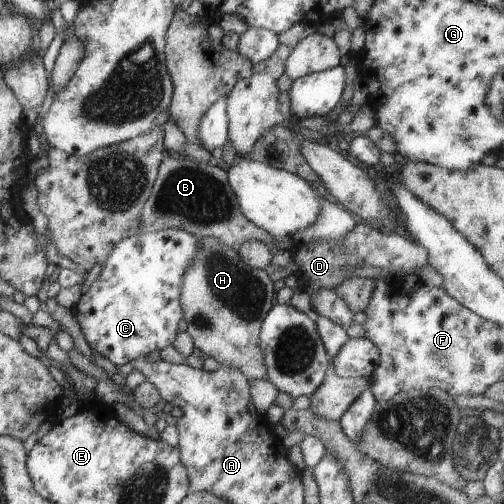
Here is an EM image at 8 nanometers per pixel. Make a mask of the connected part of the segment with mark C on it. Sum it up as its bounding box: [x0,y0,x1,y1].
[73,229,200,367]

